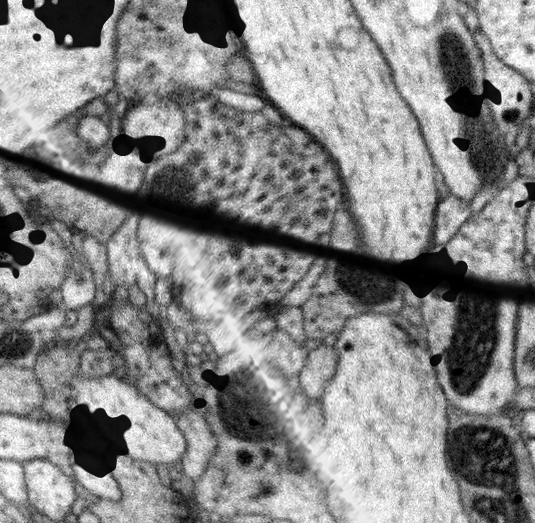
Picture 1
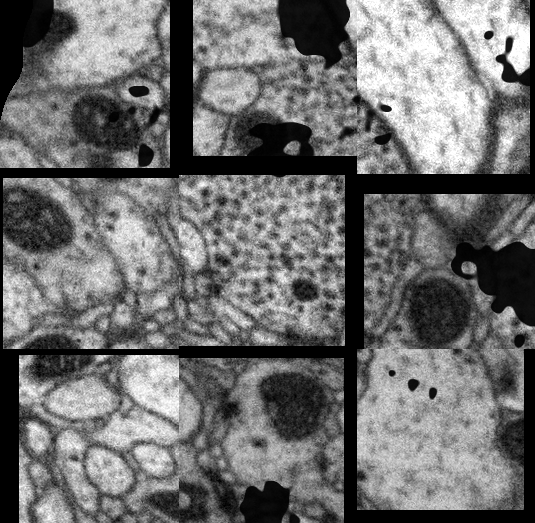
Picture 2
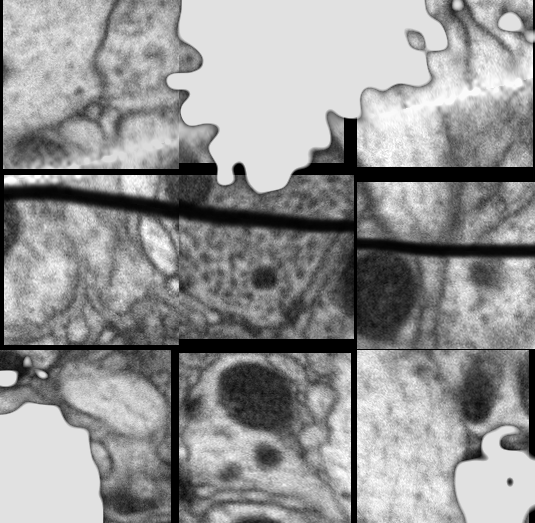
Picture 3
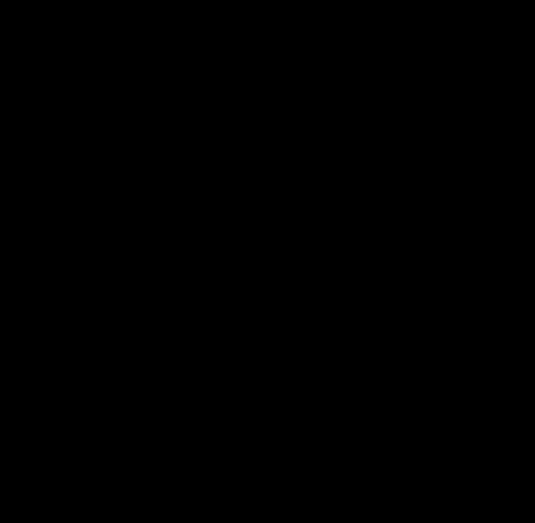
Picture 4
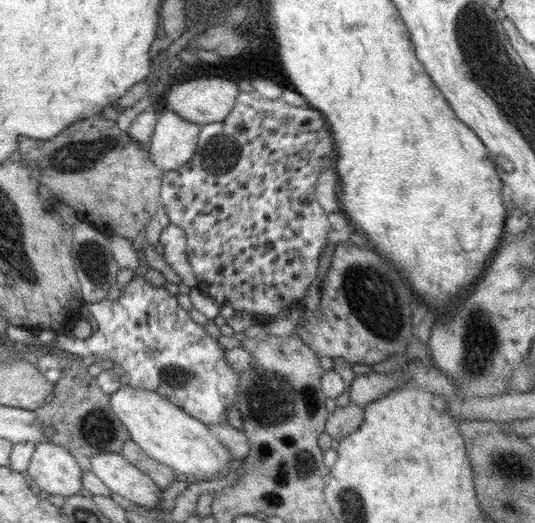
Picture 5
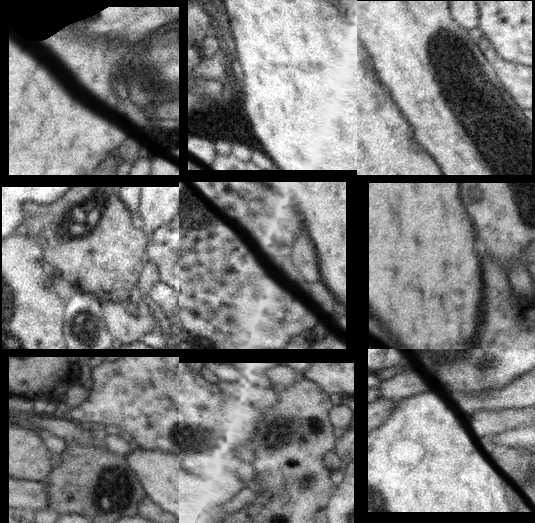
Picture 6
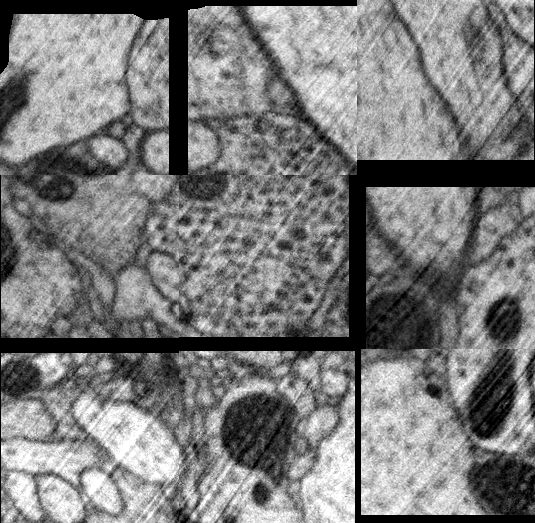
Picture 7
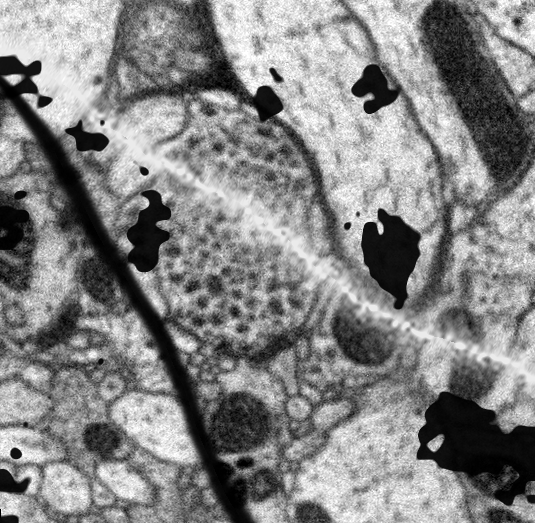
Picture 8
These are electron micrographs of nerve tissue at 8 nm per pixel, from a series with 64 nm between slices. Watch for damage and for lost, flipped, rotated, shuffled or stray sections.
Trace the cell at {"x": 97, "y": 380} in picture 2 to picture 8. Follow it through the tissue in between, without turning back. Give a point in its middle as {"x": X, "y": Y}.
{"x": 11, "y": 402}

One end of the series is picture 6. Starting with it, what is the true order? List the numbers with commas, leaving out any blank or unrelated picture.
6, 5, 8, 1, 7, 3, 2

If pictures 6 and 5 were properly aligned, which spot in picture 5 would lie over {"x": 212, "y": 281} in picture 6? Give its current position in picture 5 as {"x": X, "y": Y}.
{"x": 227, "y": 225}

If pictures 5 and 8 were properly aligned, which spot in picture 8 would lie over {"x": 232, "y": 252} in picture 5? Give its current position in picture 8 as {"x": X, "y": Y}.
{"x": 216, "y": 284}

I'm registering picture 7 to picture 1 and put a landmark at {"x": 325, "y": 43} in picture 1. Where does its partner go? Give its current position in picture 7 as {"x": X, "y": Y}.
{"x": 357, "y": 31}

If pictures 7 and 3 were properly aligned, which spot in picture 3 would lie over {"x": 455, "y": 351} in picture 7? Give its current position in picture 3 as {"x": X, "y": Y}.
{"x": 445, "y": 335}

